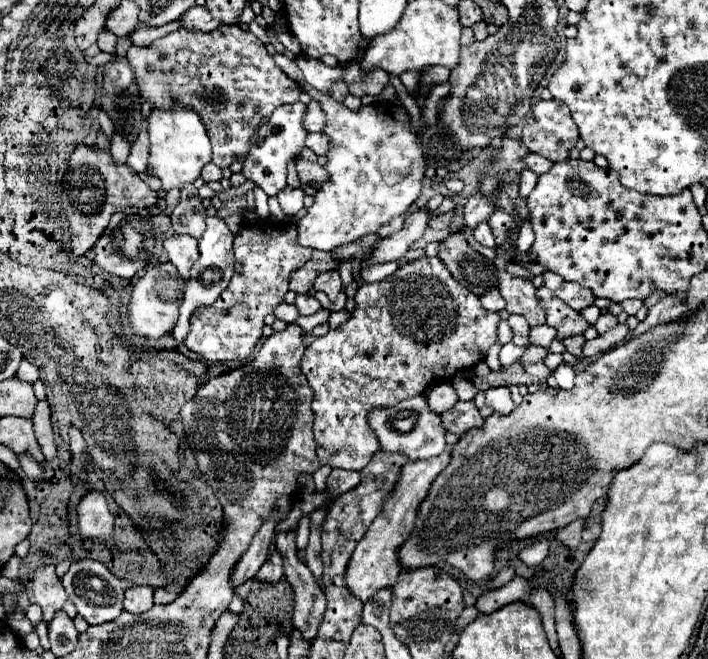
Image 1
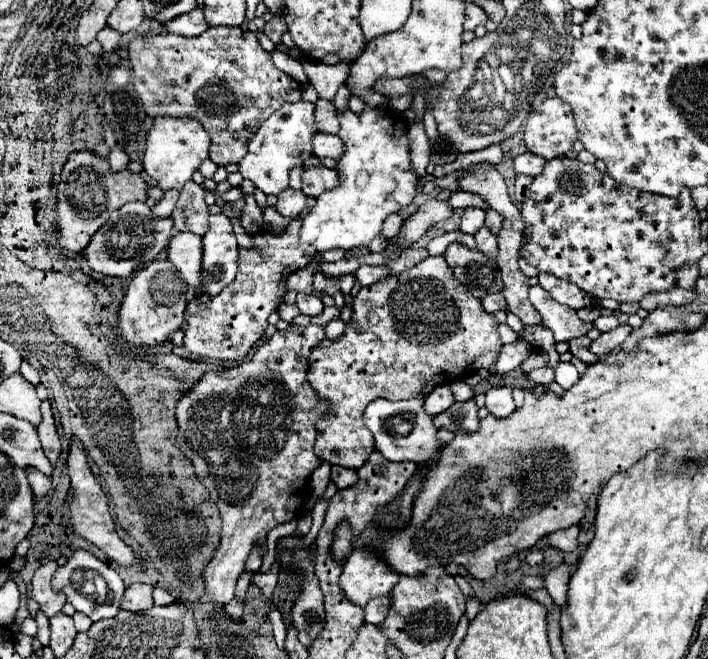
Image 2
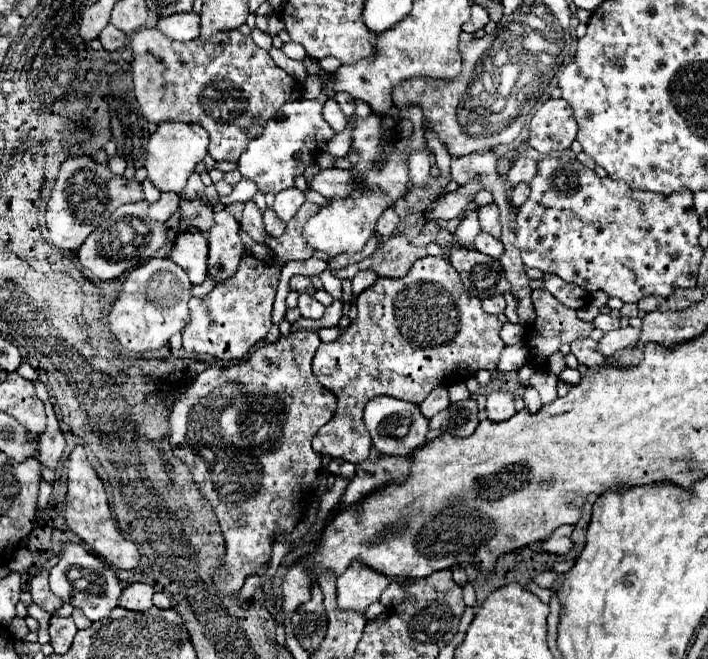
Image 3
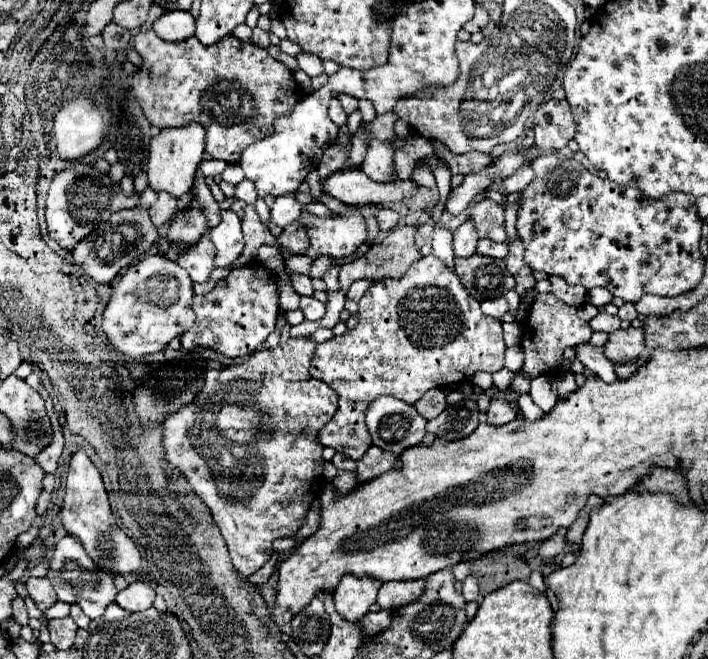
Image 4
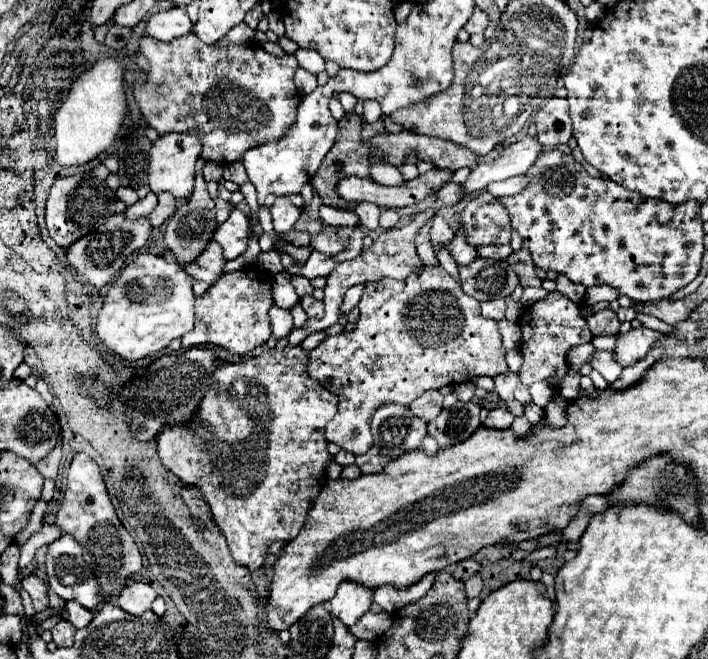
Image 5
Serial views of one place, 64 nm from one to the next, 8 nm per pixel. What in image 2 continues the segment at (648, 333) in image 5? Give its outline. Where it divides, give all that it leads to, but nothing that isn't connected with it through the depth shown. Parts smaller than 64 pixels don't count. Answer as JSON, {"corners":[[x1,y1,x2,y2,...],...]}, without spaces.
{"corners":[[620,324,618,328,614,328,614,330,610,330,610,332,604,332,604,334,600,334,592,344,590,344,590,352,592,354,596,354,596,356,600,356,600,358,604,358,606,354,610,354,610,352,614,352,614,350,618,350,620,346,622,346,622,342,628,338,628,334,632,332,632,326,630,324]]}

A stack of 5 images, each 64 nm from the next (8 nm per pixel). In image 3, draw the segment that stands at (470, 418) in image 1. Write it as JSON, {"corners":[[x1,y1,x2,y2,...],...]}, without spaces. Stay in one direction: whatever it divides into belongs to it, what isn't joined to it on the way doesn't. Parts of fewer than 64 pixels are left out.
{"corners":[[468,400,468,406,462,402,450,404,446,410,430,418,432,430,442,430,452,436,470,436,478,426,478,408,476,400]]}

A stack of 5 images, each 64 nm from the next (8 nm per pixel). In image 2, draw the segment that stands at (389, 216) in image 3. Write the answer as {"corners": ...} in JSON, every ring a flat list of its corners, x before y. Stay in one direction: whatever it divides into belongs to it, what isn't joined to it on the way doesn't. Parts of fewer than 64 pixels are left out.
{"corners":[[392,214,392,218,388,218,388,220,384,222,382,234,390,240,390,238,394,238,394,236,400,232,400,226,402,226,402,218,400,218,400,214]]}

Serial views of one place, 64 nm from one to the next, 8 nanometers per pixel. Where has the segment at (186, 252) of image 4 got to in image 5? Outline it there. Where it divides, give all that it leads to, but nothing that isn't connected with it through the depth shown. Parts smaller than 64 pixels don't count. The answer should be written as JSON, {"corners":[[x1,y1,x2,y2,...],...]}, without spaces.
{"corners":[[212,240,212,242,208,242,204,252,192,264,186,264,186,272,196,280,204,280,204,282,212,284,222,276,224,264,226,262,222,258,222,248]]}

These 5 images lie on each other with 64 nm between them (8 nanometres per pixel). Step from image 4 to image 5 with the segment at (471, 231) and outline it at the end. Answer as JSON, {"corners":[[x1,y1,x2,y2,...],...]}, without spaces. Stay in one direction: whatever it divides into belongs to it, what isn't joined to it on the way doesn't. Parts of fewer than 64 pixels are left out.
{"corners":[[462,228,456,230,456,234,454,234,452,242,450,242,450,252,452,252,452,256,454,256,454,260,456,260,458,266,464,266,466,262,472,262,478,256,476,248,468,244,466,230,462,230]]}

